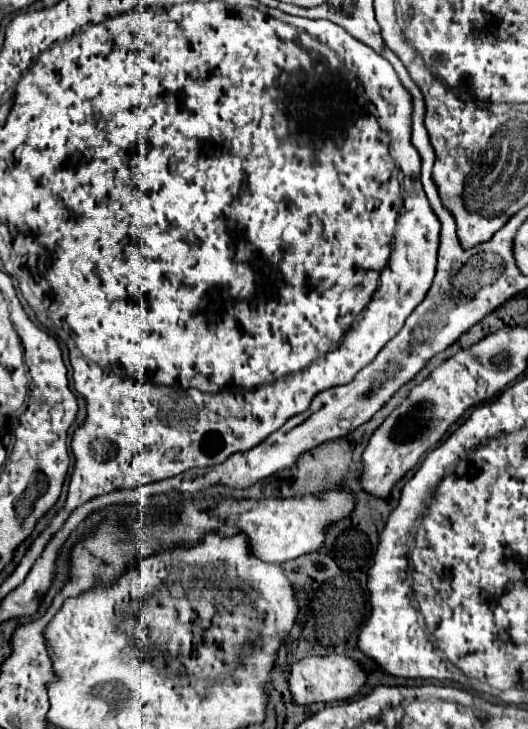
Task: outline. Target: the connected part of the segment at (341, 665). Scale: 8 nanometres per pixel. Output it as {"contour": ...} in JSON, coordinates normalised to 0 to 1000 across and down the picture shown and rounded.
{"contour":[[[583,900],[568,908],[553,911],[549,933],[545,933],[545,949],[553,955],[557,966],[583,968],[595,963],[640,963],[667,957],[693,936],[693,922],[655,900]]]}

